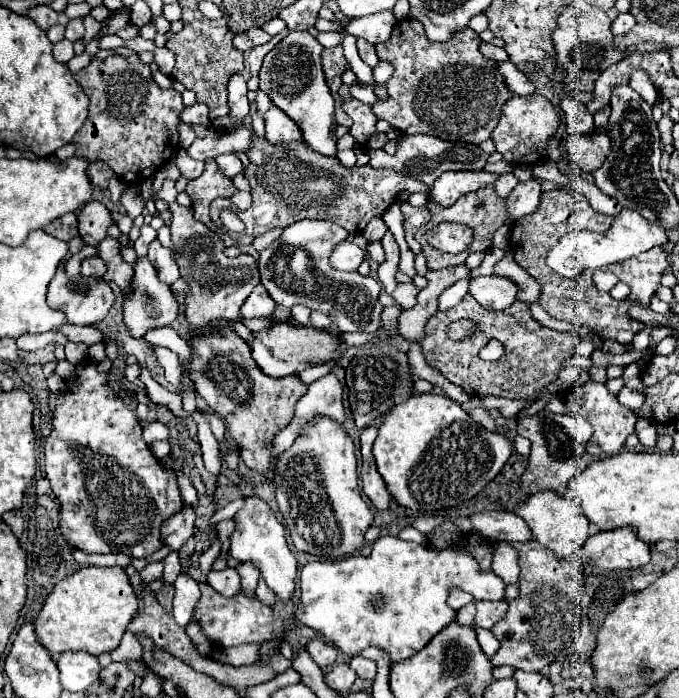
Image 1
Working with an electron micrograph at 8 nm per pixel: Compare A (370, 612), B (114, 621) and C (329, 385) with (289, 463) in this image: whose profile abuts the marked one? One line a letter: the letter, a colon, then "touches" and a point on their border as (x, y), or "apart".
A: touches (339, 557)
B: apart
C: touches (309, 426)

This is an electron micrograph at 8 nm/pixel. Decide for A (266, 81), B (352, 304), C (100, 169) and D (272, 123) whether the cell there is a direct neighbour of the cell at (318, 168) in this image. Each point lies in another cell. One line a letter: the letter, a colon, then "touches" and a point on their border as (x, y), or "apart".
A: touches (317, 151)
B: touches (321, 219)
C: apart
D: touches (282, 143)

